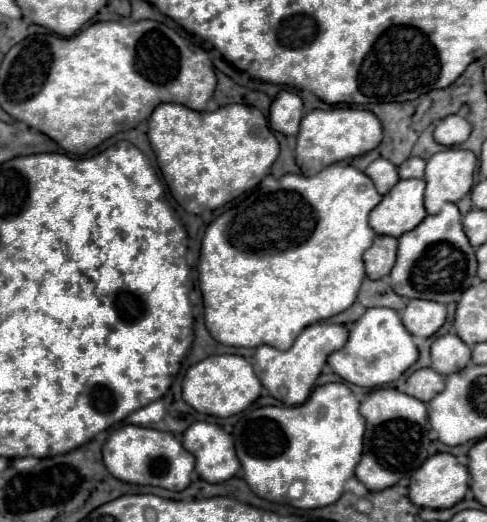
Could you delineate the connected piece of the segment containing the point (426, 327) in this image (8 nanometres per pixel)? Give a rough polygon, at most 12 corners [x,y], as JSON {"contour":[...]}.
{"contour":[[410,300],[402,322],[428,338],[446,322],[446,306]]}

